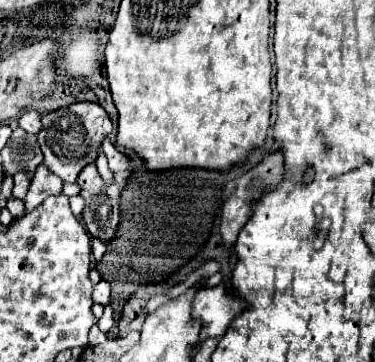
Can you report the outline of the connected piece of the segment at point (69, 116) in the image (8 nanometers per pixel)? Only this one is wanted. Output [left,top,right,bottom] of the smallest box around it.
[37,101,113,183]

